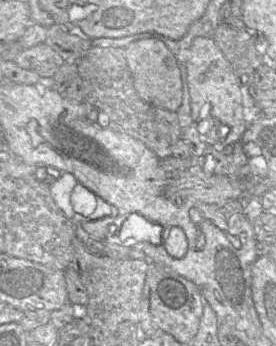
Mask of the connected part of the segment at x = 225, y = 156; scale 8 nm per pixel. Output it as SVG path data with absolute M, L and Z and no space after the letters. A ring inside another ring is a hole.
M240 141L229 144L226 149L217 151L207 146L206 156L197 159L207 174L224 175L233 179L246 179L253 175L249 158Z

